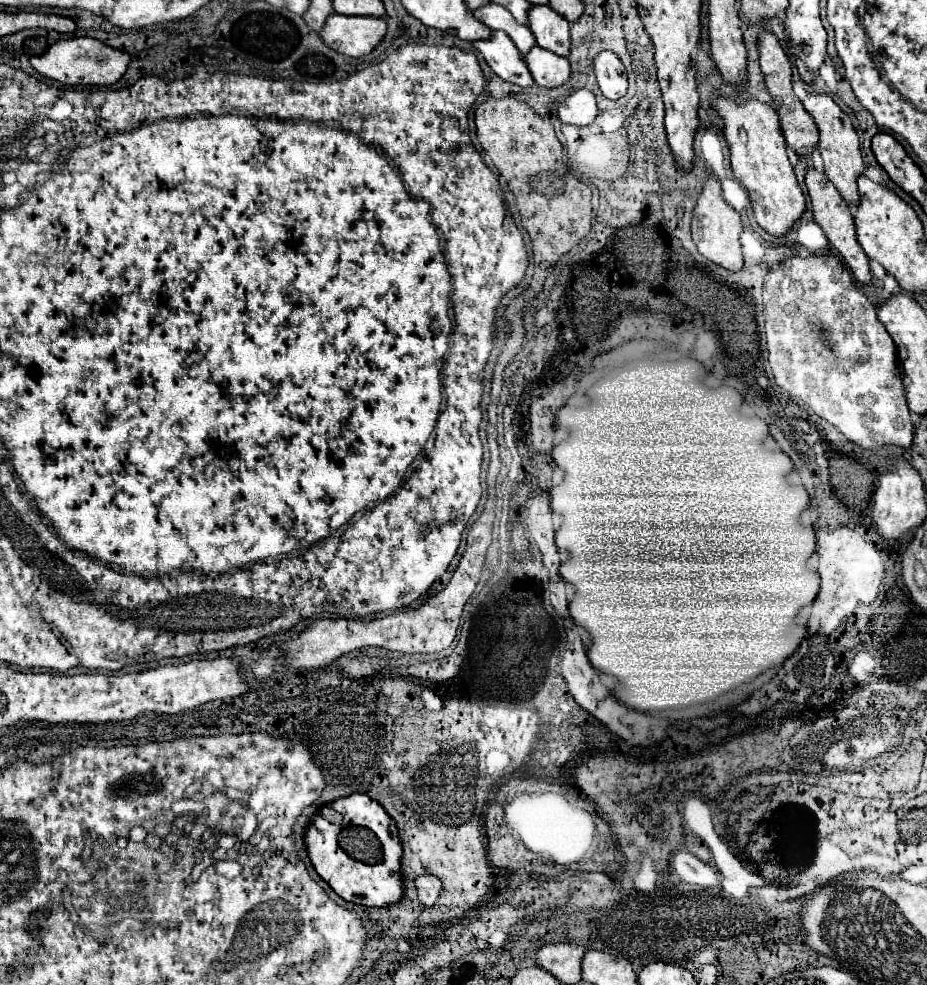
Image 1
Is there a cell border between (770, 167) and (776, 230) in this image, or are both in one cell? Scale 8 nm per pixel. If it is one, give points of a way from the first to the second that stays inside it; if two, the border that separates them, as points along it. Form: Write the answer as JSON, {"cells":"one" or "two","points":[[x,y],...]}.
{"cells":"one","points":[[781,221]]}

